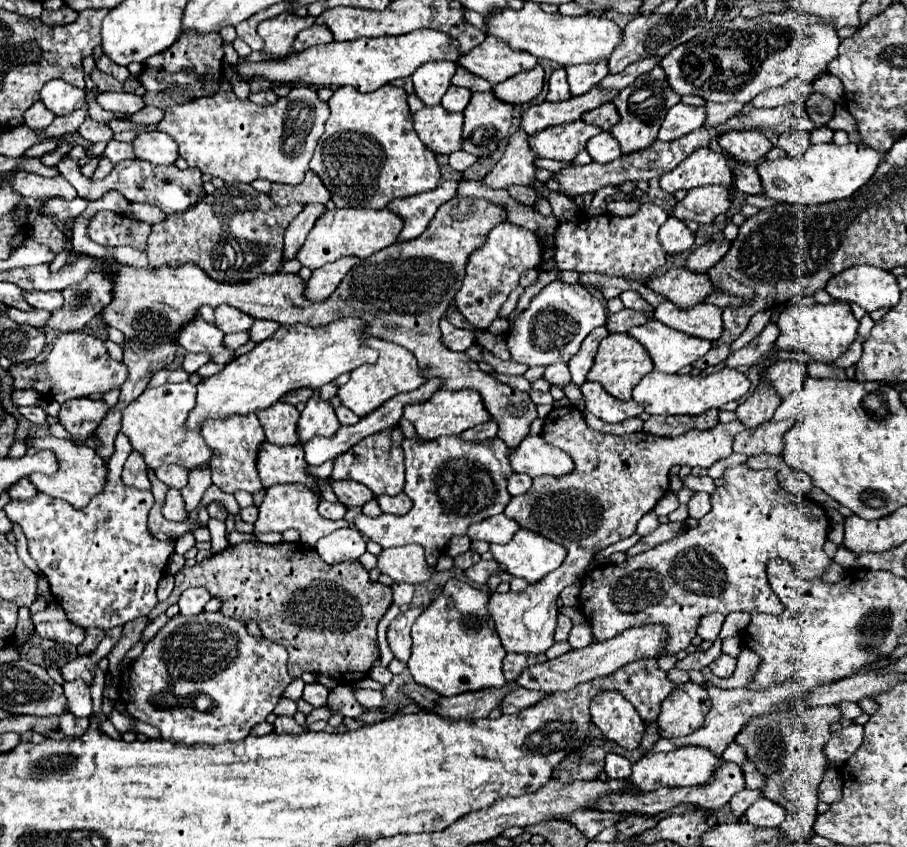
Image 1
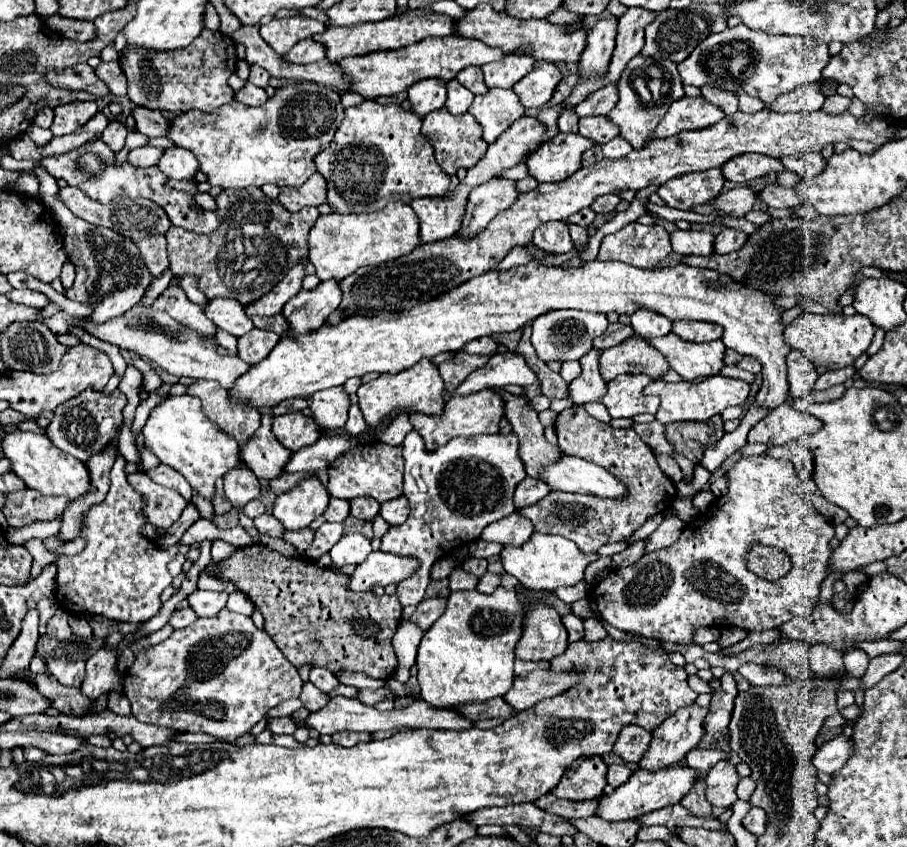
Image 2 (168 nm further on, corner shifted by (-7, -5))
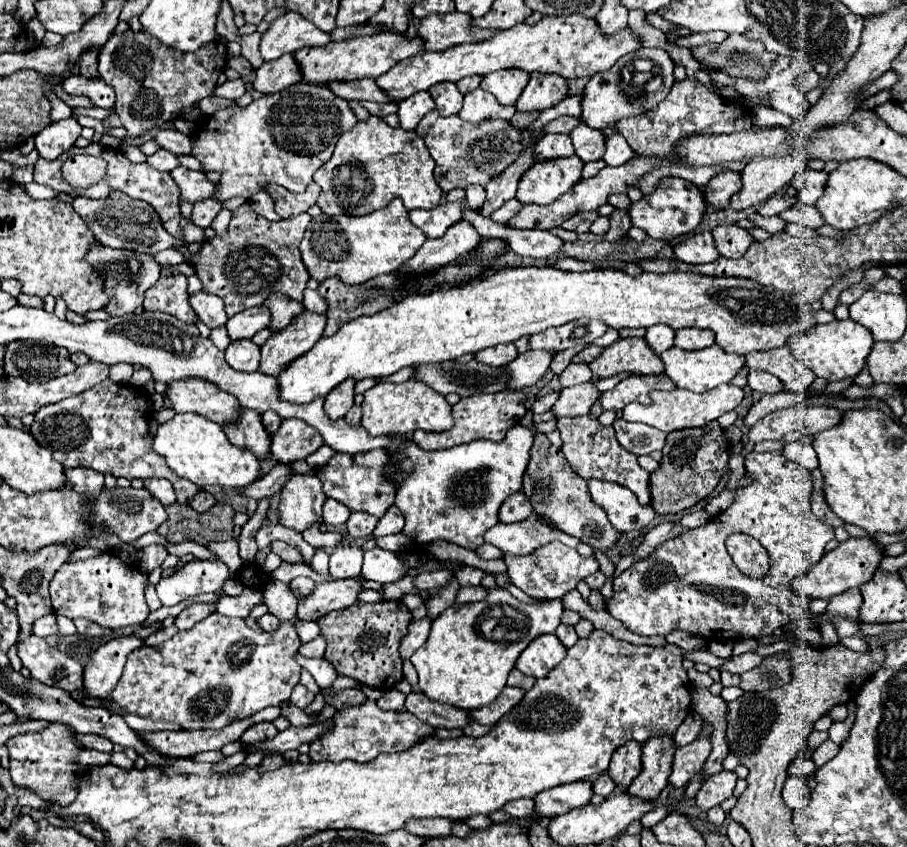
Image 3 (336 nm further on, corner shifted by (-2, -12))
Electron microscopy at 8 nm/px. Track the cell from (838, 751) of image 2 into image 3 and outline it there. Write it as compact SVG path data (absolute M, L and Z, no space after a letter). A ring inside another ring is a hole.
M798 758L798 760L794 760L794 764L790 764L790 776L812 776L818 768L816 768L816 764L810 760L810 758Z

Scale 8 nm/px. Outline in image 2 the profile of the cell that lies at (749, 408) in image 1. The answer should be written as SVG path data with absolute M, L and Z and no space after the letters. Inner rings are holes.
M531 261L527 265L519 265L515 269L507 271L487 271L479 277L473 277L465 281L459 287L453 287L451 291L433 297L427 303L419 303L411 309L399 311L399 313L381 313L373 317L365 315L351 315L339 325L323 325L323 329L315 333L305 333L303 337L295 339L281 339L275 349L261 361L259 365L253 365L251 371L247 371L239 381L235 381L235 389L229 391L231 399L243 399L255 409L271 409L277 403L291 399L291 397L311 397L315 391L331 389L337 385L343 385L351 377L361 377L365 373L377 371L377 373L399 373L415 365L419 359L435 357L437 353L445 351L461 351L465 343L473 339L481 339L491 333L511 333L517 329L523 329L527 323L533 323L539 315L545 315L555 309L577 309L577 311L593 311L593 313L619 313L619 315L633 315L639 309L647 309L653 313L659 313L671 321L679 319L695 319L695 321L709 321L723 327L723 343L737 351L747 353L763 365L763 387L759 389L755 397L755 405L775 409L777 405L787 401L787 369L785 369L785 357L791 351L785 345L781 323L783 309L775 305L773 293L763 289L755 289L751 285L743 285L729 275L717 273L713 269L699 269L689 265L675 265L675 267L663 267L663 269L639 269L631 267L621 261L589 261L579 267L553 267L539 261Z

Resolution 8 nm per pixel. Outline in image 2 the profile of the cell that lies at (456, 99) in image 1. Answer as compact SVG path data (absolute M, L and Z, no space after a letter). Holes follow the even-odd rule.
M457 79L447 81L447 103L445 107L449 109L451 115L461 115L469 109L471 101L473 101L473 93L469 89L465 89L463 85L459 85Z

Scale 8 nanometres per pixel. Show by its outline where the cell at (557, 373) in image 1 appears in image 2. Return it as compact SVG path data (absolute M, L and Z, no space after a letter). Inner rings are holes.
M567 361L567 363L563 363L563 367L561 367L561 377L569 383L569 381L573 381L575 377L579 377L579 373L581 373L581 363L579 361Z

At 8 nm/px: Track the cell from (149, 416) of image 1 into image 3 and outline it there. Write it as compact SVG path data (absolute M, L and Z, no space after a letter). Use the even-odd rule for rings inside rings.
M176 414L172 420L158 426L152 444L154 452L162 456L172 472L182 478L192 480L198 486L248 486L256 480L260 472L260 464L252 452L236 448L228 442L224 430L204 416L198 414Z

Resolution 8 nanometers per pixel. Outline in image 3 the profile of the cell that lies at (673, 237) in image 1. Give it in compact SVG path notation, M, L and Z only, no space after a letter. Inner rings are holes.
M700 232L694 236L688 236L686 240L678 242L674 246L674 258L686 264L706 264L710 260L716 260L720 254L714 246L710 232Z

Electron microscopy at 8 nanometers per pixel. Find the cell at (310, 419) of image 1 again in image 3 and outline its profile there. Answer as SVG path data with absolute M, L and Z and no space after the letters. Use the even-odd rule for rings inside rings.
M346 380L338 388L334 388L334 392L330 392L330 396L326 396L324 410L332 420L344 418L346 412L352 408L352 404L354 404L354 384L356 384L354 380Z

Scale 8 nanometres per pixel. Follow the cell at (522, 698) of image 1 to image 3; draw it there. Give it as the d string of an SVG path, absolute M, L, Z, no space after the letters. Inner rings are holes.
M410 692L406 696L406 710L412 712L418 720L434 726L434 728L464 728L470 722L470 712L462 712L462 708L454 708L448 704L432 702L422 692Z

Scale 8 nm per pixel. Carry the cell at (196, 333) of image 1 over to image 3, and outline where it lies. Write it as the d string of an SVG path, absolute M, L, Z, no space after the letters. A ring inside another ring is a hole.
M168 276L160 278L144 298L144 310L158 310L176 316L178 320L186 324L196 324L198 316L194 316L194 310L188 304L188 292L186 292L186 276Z

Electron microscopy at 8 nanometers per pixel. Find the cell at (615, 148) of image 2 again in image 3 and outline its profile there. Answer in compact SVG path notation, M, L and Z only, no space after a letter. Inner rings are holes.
M612 134L608 140L606 140L606 154L604 154L604 162L608 166L622 166L626 164L628 160L634 158L634 152L632 148L626 144L626 138L622 134Z

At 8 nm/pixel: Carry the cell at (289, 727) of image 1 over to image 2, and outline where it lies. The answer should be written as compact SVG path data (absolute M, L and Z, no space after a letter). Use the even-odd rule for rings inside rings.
M281 717L281 719L269 719L267 729L275 735L293 735L295 733L295 723L291 717Z

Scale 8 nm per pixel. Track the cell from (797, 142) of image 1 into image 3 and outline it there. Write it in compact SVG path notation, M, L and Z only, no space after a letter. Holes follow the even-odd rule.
M806 166L806 168L802 168L802 172L794 174L792 186L796 188L798 198L804 204L812 206L820 198L822 188L826 186L826 180L828 180L828 172L824 172L824 170L812 170L812 168Z

